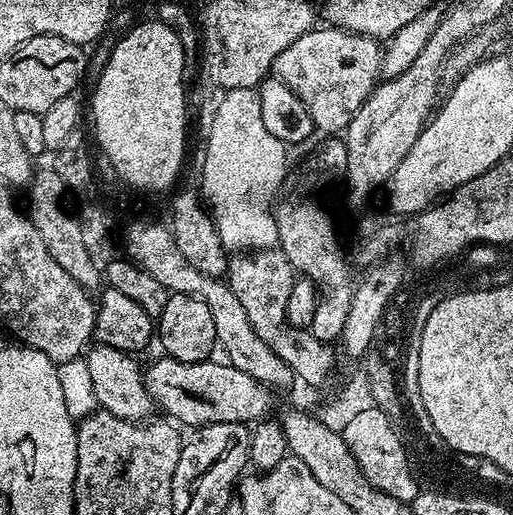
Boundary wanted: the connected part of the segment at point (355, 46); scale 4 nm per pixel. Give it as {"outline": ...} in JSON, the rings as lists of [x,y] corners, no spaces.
{"outline":[[[314,26],[307,34],[303,34],[303,38],[295,38],[295,42],[291,42],[291,46],[287,46],[287,50],[283,50],[279,58],[275,58],[272,75],[283,81],[300,98],[303,106],[307,106],[307,114],[311,114],[313,127],[318,133],[341,134],[378,83],[382,51],[382,45],[371,36],[360,36],[359,33],[347,32],[344,28]]]}

